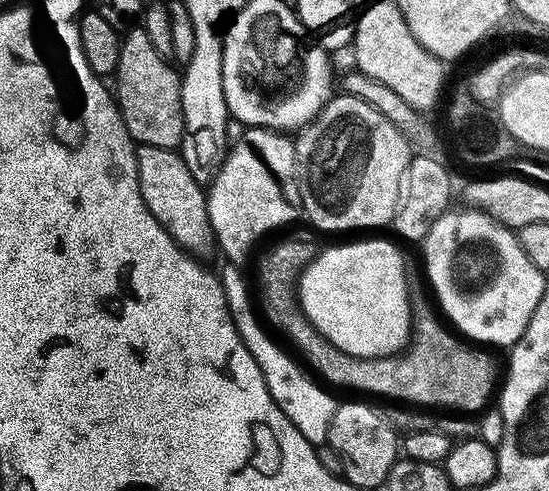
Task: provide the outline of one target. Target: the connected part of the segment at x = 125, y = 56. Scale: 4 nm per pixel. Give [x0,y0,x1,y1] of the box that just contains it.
[113,27,184,149]

